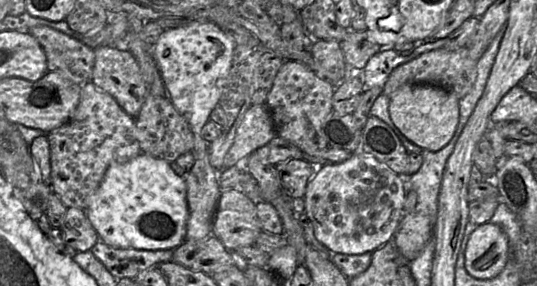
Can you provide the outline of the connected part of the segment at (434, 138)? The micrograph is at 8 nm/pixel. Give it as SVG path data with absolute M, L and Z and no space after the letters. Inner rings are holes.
M405 84L389 96L389 114L395 126L412 143L439 151L453 138L459 123L459 99L433 84Z

